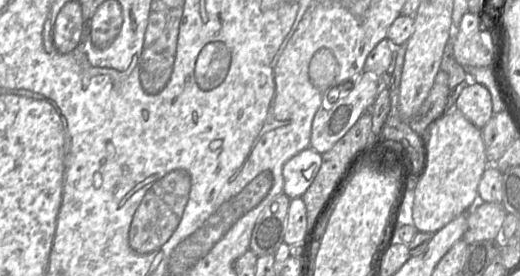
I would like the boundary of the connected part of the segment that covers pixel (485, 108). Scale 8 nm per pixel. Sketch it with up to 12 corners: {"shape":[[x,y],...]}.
{"shape":[[468,85],[455,108],[479,129],[493,115],[491,94]]}

